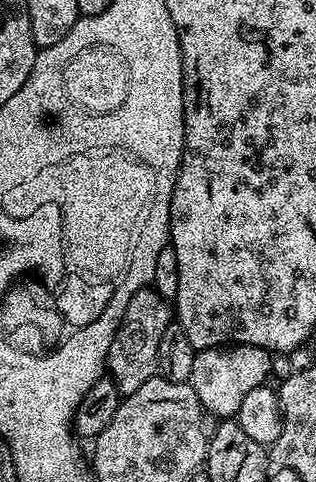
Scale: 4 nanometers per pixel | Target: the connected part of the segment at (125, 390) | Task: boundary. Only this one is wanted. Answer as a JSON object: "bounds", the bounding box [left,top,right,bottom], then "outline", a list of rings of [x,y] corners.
{"bounds":[106,289,174,395],"outline":[[[139,289],[134,299],[130,299],[130,307],[126,307],[126,315],[122,315],[122,323],[118,327],[114,343],[110,343],[106,366],[120,394],[127,395],[138,391],[142,383],[157,376],[158,343],[166,327],[173,324],[173,321],[174,309],[169,298],[158,295],[155,289]]]}

